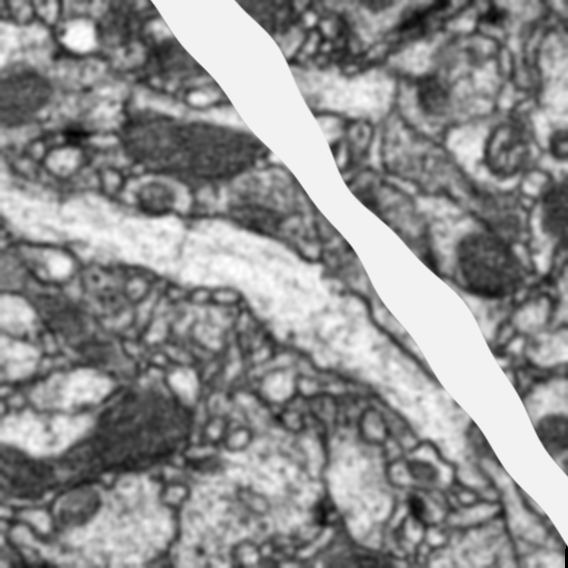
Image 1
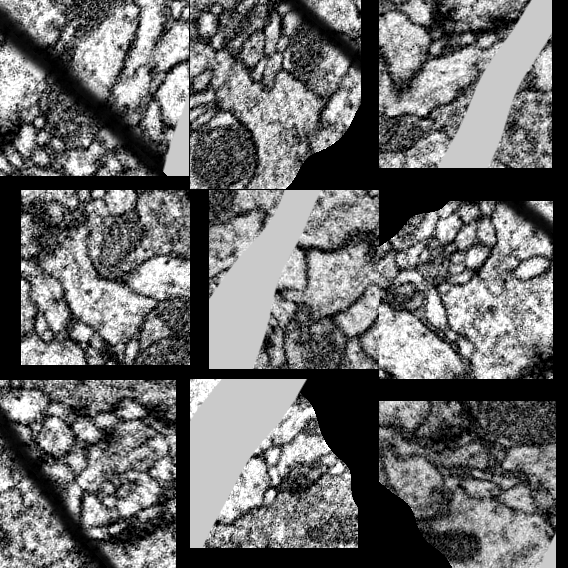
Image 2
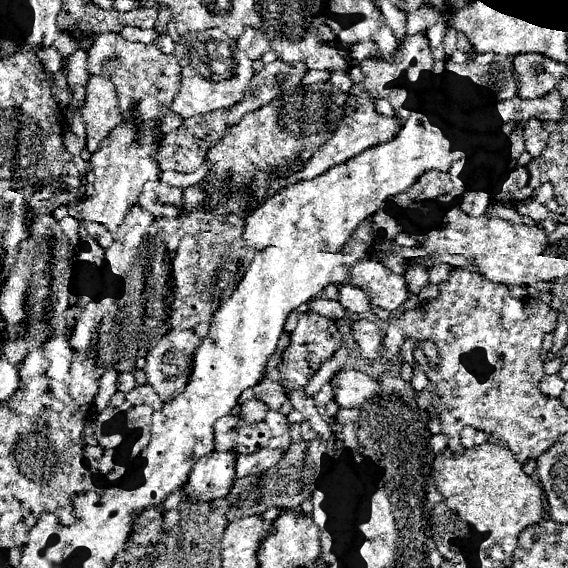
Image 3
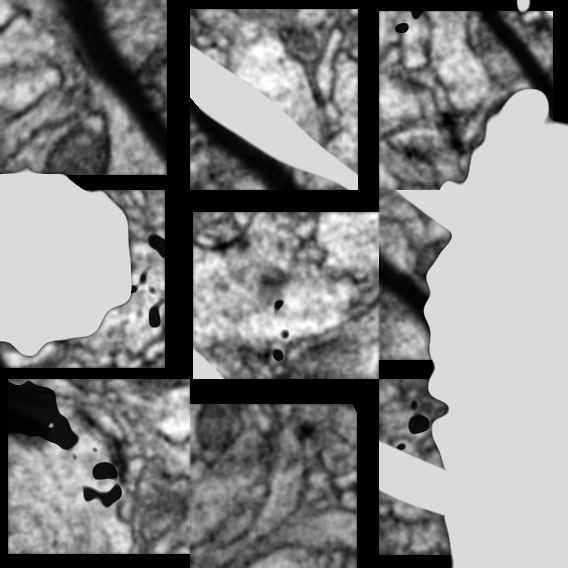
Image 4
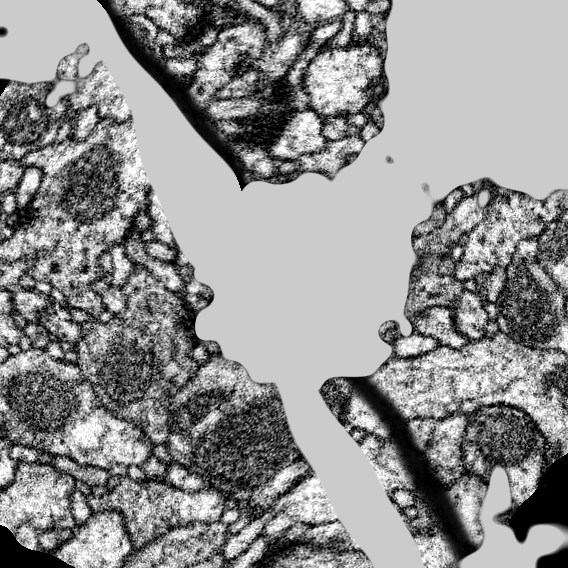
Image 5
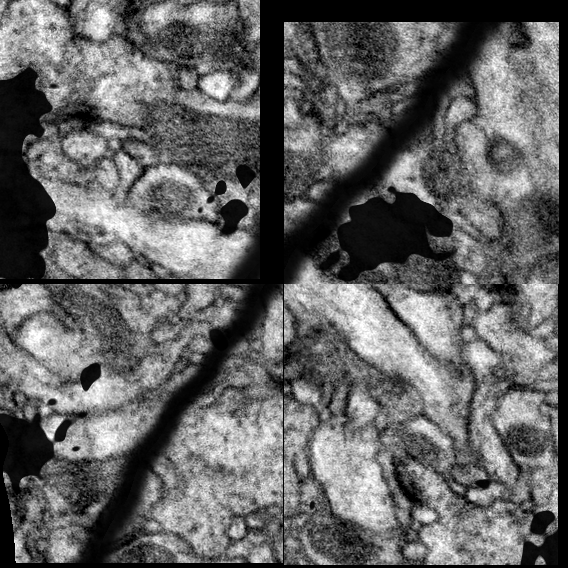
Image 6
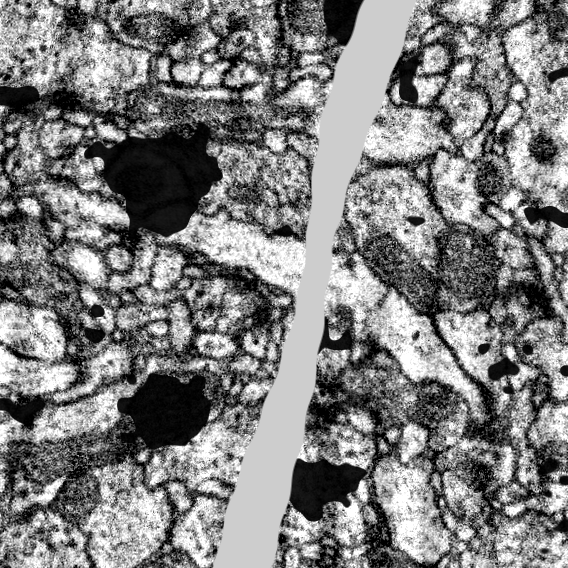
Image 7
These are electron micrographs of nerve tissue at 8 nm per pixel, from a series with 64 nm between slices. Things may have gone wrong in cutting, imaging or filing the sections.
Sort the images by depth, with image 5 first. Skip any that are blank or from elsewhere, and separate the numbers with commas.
5, 4, 2, 7, 6, 3, 1

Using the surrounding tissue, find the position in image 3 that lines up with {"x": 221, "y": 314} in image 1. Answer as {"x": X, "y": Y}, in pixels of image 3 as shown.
{"x": 305, "y": 330}

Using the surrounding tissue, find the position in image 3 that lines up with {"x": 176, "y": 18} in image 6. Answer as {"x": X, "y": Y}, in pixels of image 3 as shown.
{"x": 19, "y": 301}

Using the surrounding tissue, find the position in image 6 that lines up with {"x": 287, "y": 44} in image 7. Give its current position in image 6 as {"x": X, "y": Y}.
{"x": 333, "y": 90}

